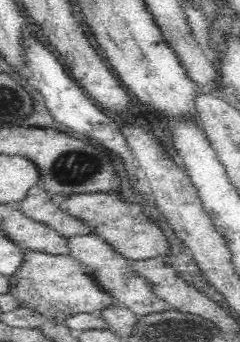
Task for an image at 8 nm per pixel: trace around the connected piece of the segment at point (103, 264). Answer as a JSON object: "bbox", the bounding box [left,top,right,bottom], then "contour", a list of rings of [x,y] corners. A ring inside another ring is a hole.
{"bbox":[69,234,172,316],"contour":[[[85,234],[70,237],[69,254],[74,255],[88,268],[92,269],[101,287],[116,297],[118,305],[126,305],[142,316],[172,309],[172,304],[162,299],[155,292],[154,284],[134,269],[134,259],[130,259],[124,253],[118,251],[114,245],[108,243],[102,236],[98,234]]]}

